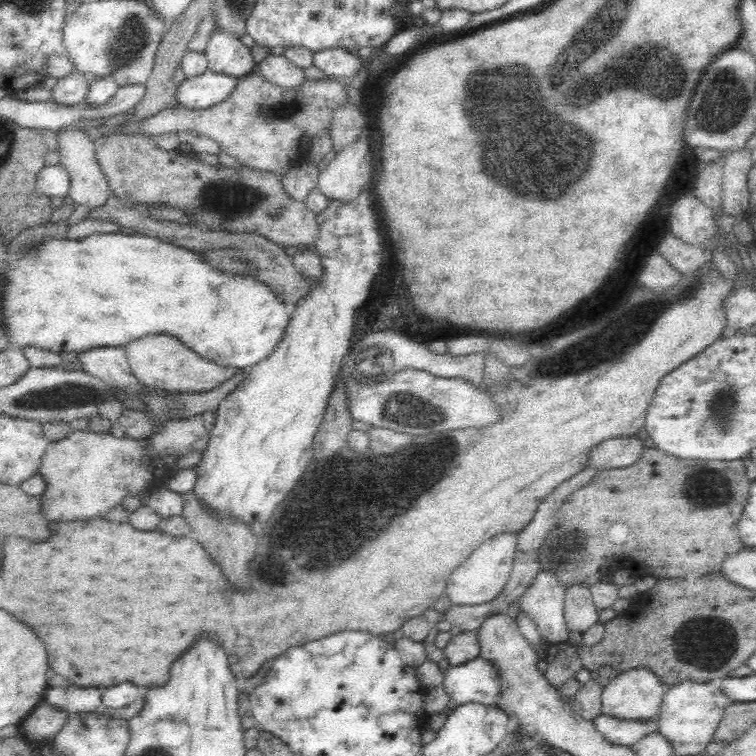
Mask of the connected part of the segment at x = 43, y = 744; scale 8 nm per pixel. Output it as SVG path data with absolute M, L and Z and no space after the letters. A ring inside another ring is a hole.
M41 700L18 724L20 736L37 751L48 750L66 719L66 712Z

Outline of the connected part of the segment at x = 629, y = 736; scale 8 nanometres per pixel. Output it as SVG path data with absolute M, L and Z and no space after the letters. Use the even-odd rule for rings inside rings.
M602 713L591 721L604 740L618 746L629 747L639 738L650 733L650 730L657 730L657 721L653 719L638 722L637 720L622 720Z

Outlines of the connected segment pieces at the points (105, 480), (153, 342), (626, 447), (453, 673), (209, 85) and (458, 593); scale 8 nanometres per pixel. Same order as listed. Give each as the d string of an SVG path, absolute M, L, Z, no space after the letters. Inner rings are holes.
M194 416L186 420L168 420L163 426L145 439L114 437L110 433L95 433L90 430L70 431L64 440L49 443L38 472L46 479L48 488L40 495L44 505L45 516L51 521L82 520L82 518L106 518L106 510L122 504L126 496L137 496L140 492L155 488L162 474L174 466L178 458L190 454L194 442L207 436L203 417Z
M148 334L123 347L132 373L151 389L203 393L218 388L242 371L234 366L222 366L214 360L202 357L192 347L172 334Z
M635 434L610 438L593 450L588 466L596 467L598 470L626 468L640 458L644 449L644 441Z
M481 657L462 665L451 666L443 678L443 689L458 704L481 702L496 705L499 678L497 671Z
M206 70L192 78L178 78L176 104L184 109L205 110L229 98L236 90L238 78Z
M500 534L486 544L482 544L462 565L458 565L447 580L444 596L453 606L483 605L496 599L506 587L509 574L513 569L517 544L517 535Z

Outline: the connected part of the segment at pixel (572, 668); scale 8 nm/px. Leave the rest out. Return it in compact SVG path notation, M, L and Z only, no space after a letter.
M568 642L549 644L546 648L546 656L545 675L556 689L583 668L578 653Z

